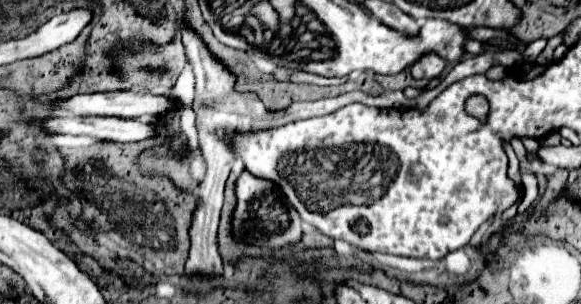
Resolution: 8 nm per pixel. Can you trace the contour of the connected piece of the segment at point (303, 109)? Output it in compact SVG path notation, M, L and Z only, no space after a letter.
M183 25L181 27L183 33L183 45L185 45L185 53L193 65L195 71L195 79L197 79L197 95L195 95L195 103L193 109L197 113L197 129L199 129L199 145L201 145L201 153L203 159L207 163L207 173L205 179L199 185L199 195L197 195L197 209L193 211L193 219L191 219L191 227L189 227L189 239L191 239L191 251L189 251L189 259L185 265L185 273L187 277L221 277L223 275L223 261L219 257L217 251L217 225L219 225L219 213L221 213L221 205L223 205L223 187L225 181L231 173L233 161L237 159L237 155L233 153L233 149L229 147L229 141L223 139L225 131L229 133L255 133L255 131L265 131L277 125L285 125L285 123L293 123L297 119L307 119L307 117L317 117L317 115L327 115L333 113L349 103L365 103L365 105L373 105L373 107L403 107L403 109L423 109L431 99L437 97L437 93L445 90L463 79L465 75L475 75L475 73L487 73L492 64L492 55L496 61L497 53L485 52L465 59L461 63L457 63L443 79L437 87L425 91L423 95L419 95L417 99L407 99L403 95L403 91L393 91L389 95L379 95L379 97L371 97L367 93L355 91L355 93L345 93L333 99L319 99L319 101L311 101L311 103L293 103L287 111L279 111L279 113L269 113L263 103L259 101L259 105L251 103L251 97L245 97L243 93L235 91L235 81L237 75L207 47L207 43L199 37L199 33L191 27L191 25Z

